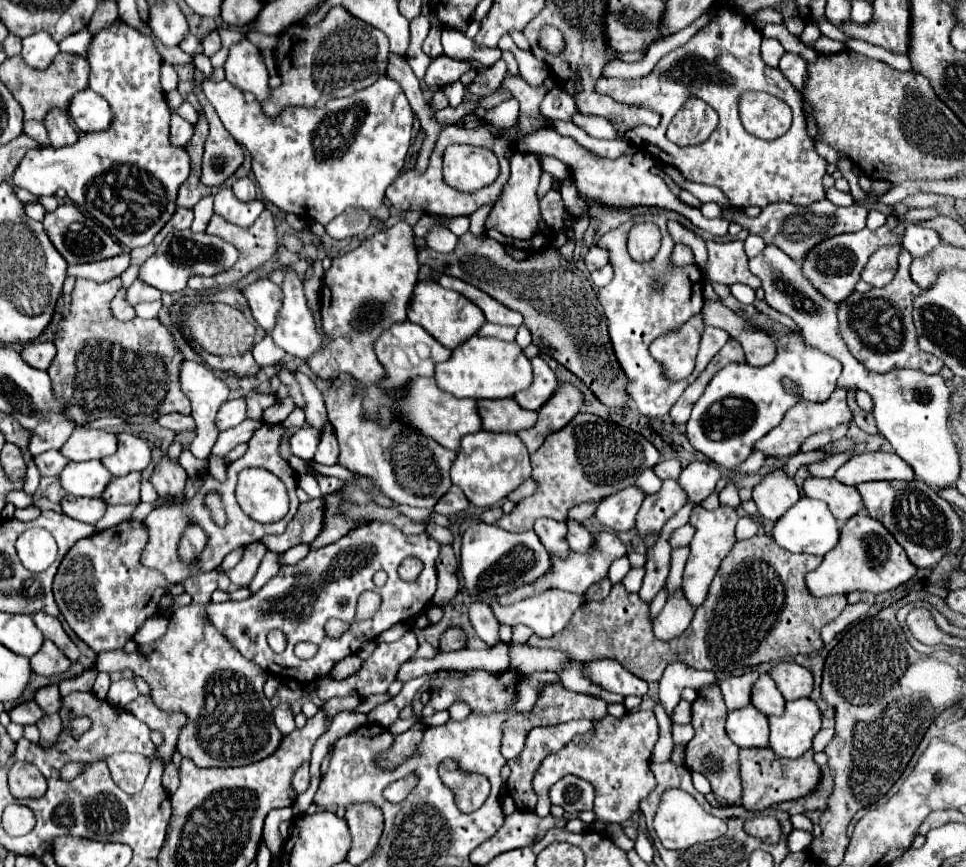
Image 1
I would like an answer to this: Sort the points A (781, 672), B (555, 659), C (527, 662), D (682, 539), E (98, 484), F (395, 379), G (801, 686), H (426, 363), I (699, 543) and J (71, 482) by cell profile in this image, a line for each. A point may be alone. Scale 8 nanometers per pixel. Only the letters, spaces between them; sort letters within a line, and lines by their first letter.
A G
B C
D
E J
F H
I

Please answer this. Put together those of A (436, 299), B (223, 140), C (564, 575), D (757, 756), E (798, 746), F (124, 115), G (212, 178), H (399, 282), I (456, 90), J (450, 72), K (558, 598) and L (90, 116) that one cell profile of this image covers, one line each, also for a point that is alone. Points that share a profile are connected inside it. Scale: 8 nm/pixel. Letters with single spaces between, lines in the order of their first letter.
A
B G
C
D
E
F
H
I
J
K
L

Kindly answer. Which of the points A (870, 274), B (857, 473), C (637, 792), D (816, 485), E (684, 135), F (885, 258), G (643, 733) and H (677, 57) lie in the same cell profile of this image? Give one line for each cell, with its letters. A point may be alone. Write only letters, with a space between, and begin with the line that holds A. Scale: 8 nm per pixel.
A F
B
C G
D
E
H

